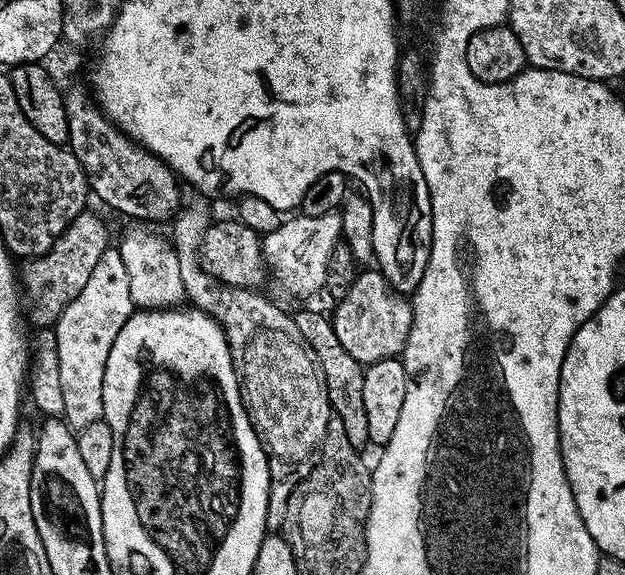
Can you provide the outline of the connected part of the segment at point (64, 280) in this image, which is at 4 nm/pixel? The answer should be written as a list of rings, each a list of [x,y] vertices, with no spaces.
[[[92,209],[82,210],[77,219],[57,238],[57,242],[48,252],[37,258],[28,259],[25,267],[20,267],[19,282],[23,287],[23,294],[29,297],[33,307],[29,310],[29,318],[34,322],[34,327],[52,327],[57,318],[83,292],[95,264],[99,264],[99,256],[110,249],[109,230],[105,222],[97,214],[92,214]]]

